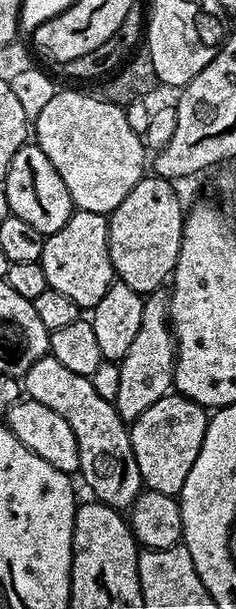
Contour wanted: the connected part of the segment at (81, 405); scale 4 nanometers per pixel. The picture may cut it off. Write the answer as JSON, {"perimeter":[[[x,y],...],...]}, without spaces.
{"perimeter":[[[51,354],[38,358],[22,378],[27,399],[42,402],[50,410],[62,414],[78,441],[79,475],[83,477],[99,503],[117,510],[127,510],[140,497],[142,481],[134,458],[131,433],[127,423],[117,414],[115,405],[99,397],[91,379],[66,369]]]}

